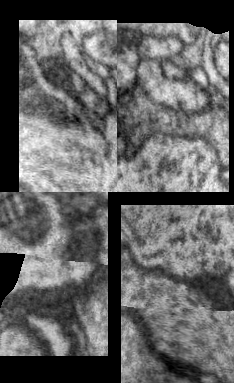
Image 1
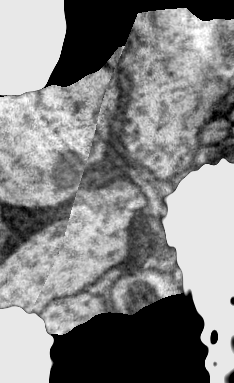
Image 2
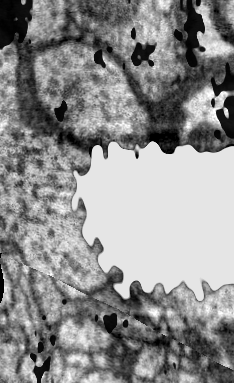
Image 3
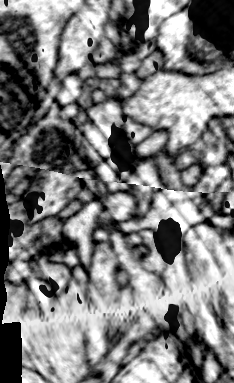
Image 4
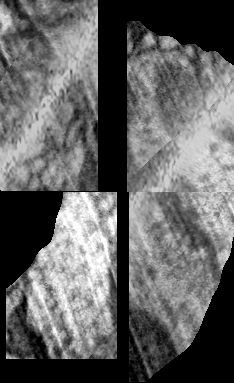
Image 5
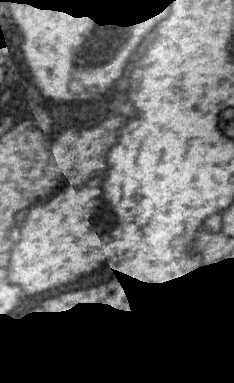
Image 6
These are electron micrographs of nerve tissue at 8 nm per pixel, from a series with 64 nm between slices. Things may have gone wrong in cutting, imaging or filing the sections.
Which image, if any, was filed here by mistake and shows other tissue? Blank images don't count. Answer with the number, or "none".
4

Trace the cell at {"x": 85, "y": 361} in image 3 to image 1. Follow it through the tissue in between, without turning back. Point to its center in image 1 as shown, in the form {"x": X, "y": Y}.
{"x": 197, "y": 75}

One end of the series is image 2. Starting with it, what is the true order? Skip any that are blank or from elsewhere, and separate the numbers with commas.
2, 5, 6, 1, 3

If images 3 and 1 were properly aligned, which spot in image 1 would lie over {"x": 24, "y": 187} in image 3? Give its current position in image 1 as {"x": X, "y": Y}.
{"x": 219, "y": 225}

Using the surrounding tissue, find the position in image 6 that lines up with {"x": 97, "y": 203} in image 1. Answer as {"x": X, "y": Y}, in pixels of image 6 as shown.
{"x": 119, "y": 111}

